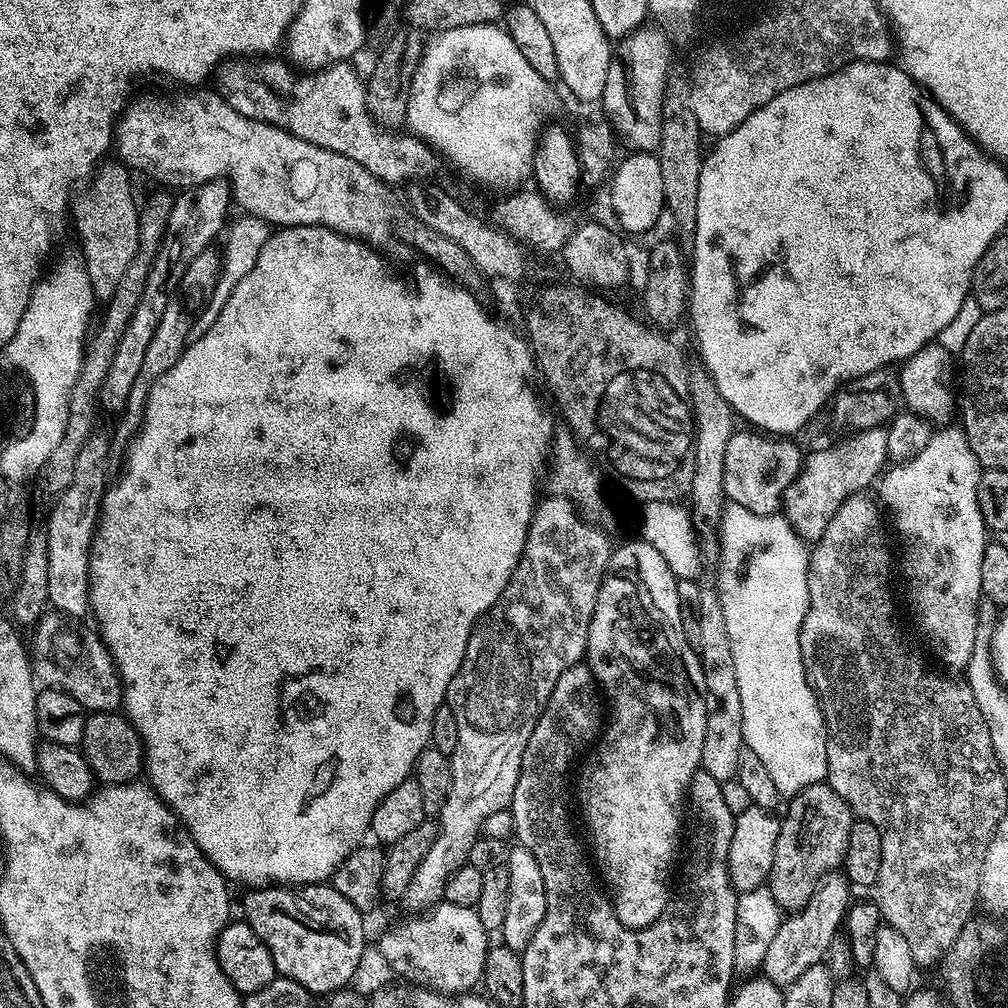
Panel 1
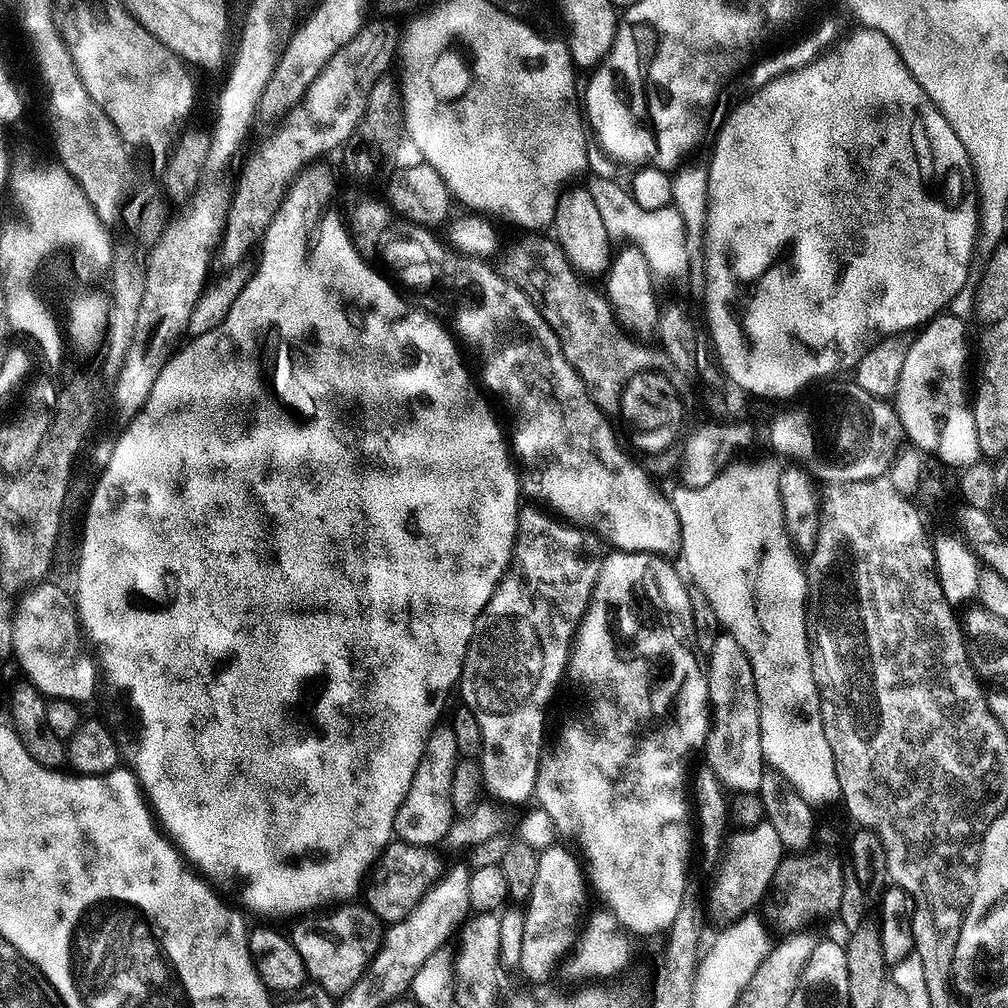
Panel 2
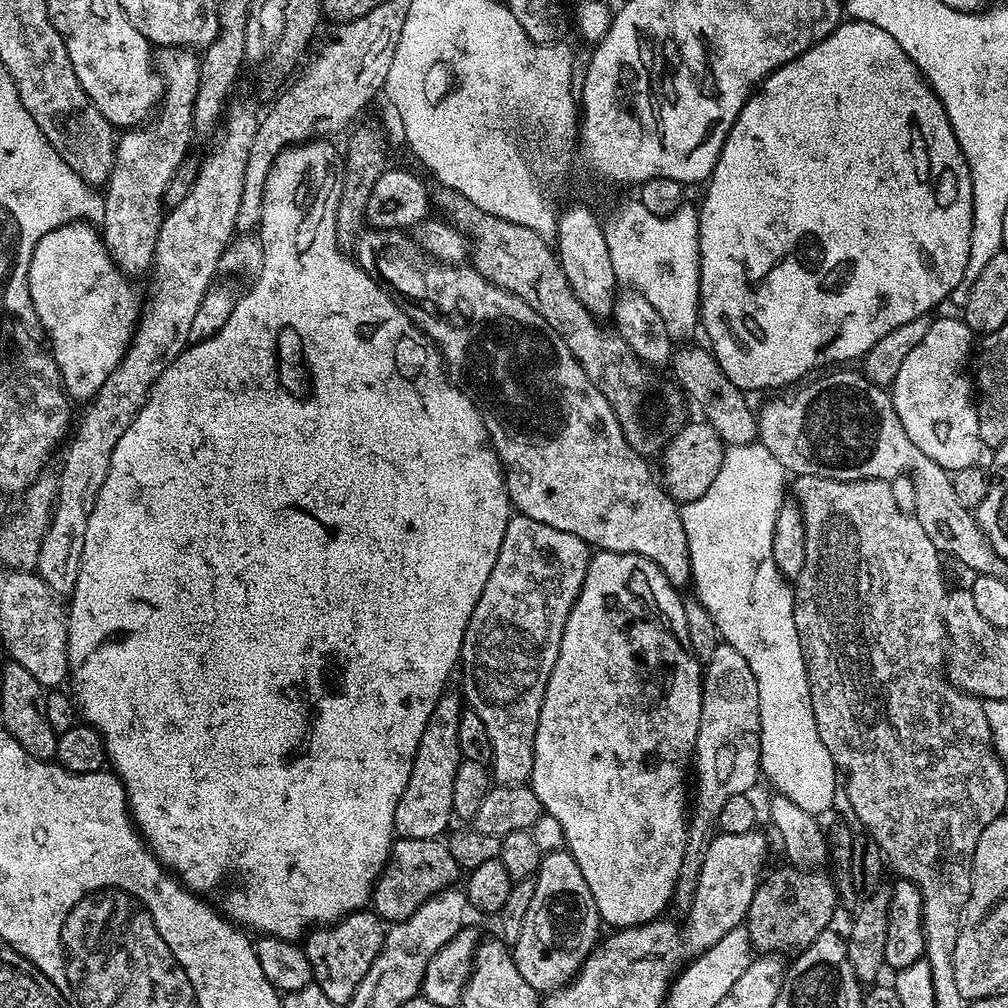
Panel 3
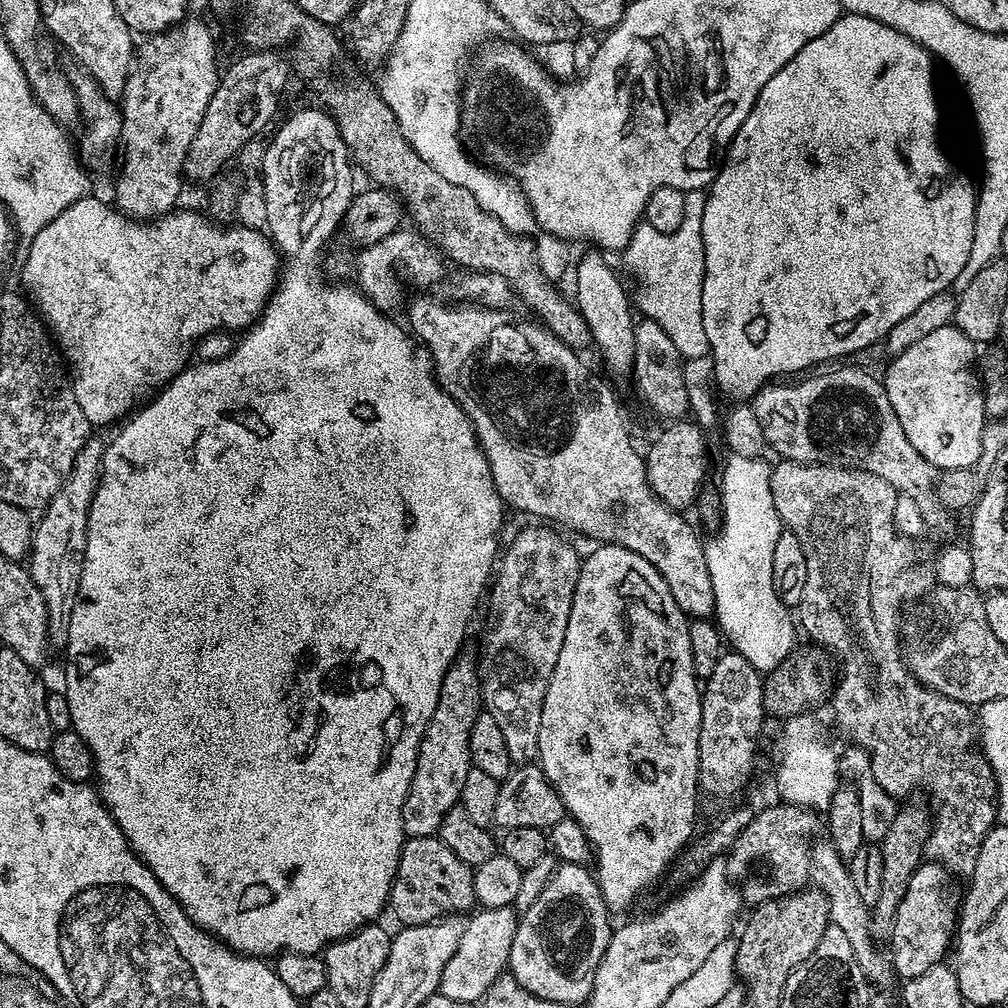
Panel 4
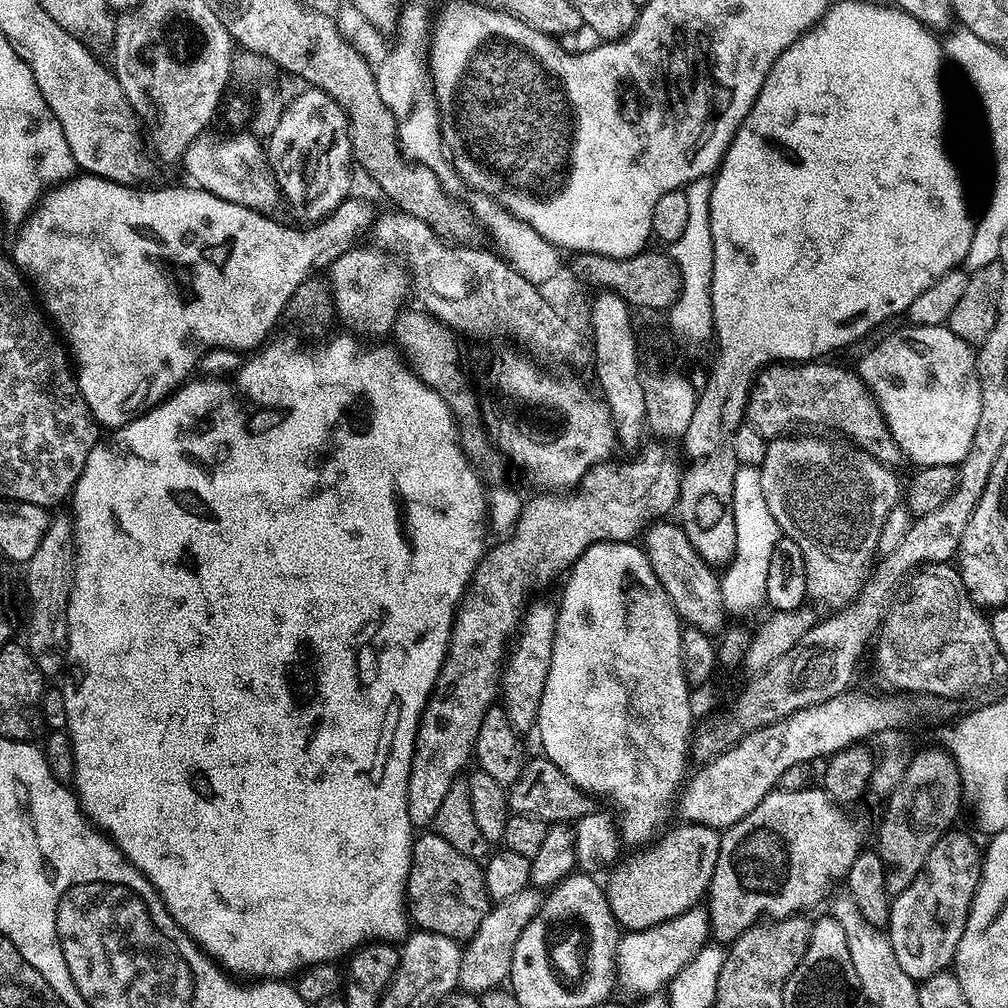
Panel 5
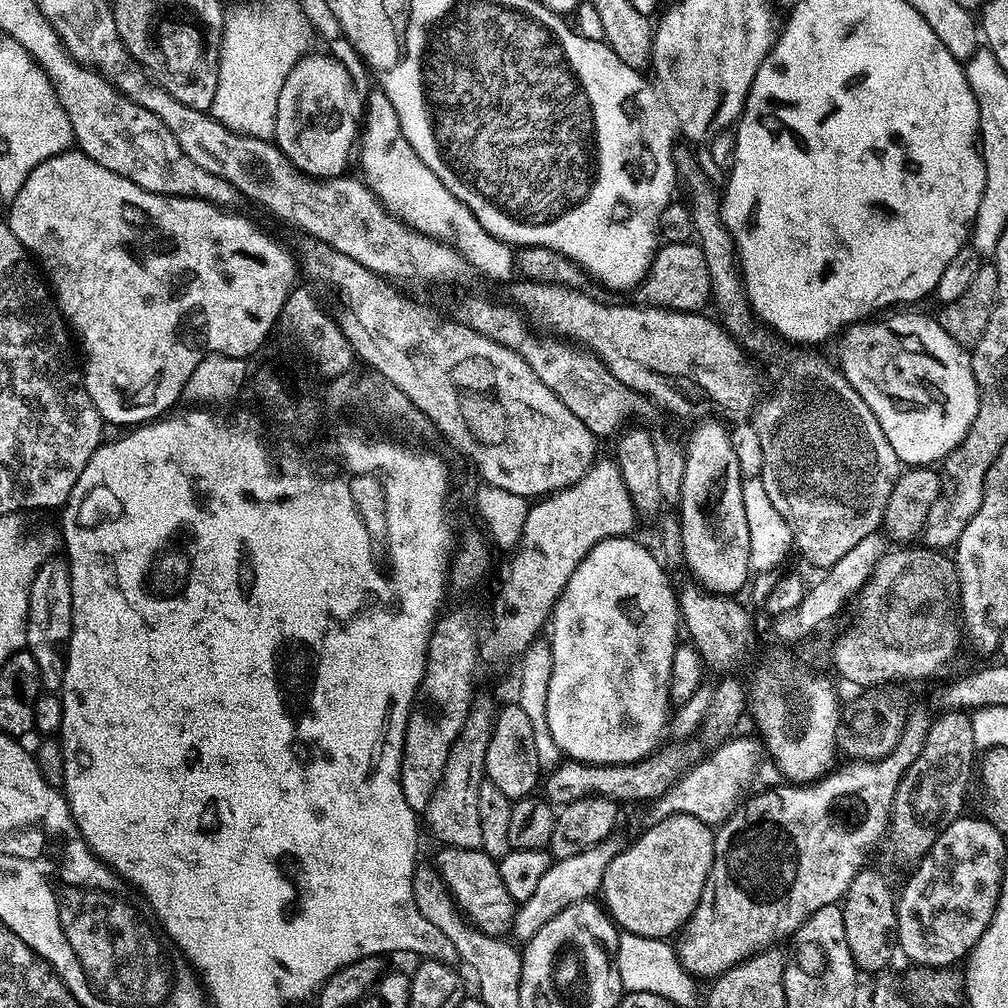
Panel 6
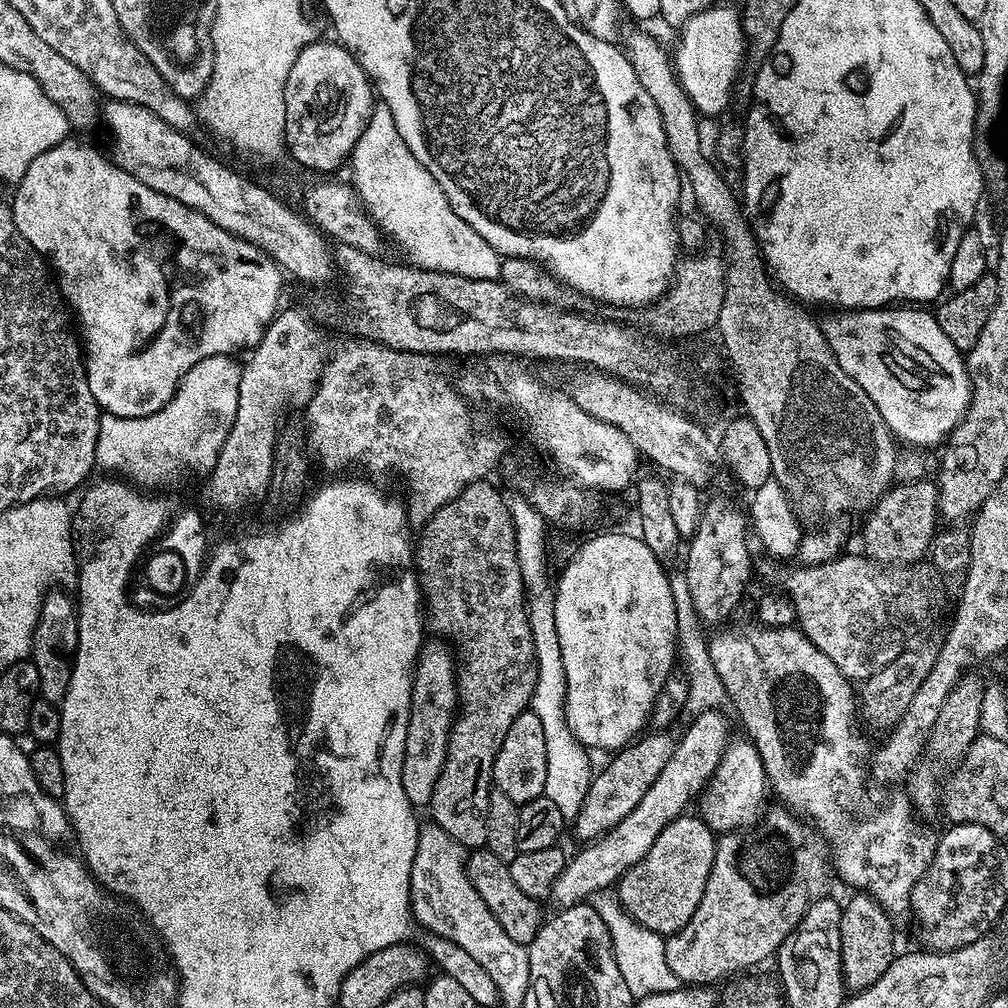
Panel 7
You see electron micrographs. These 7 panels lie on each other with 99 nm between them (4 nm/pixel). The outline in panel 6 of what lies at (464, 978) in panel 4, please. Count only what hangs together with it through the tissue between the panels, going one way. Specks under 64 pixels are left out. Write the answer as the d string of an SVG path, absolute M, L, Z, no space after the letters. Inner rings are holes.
M594 845L585 848L579 854L566 859L554 860L546 870L541 881L537 883L530 898L524 900L513 913L510 932L519 942L527 942L554 916L566 906L576 901L593 897L602 887L604 870L612 857L611 850L605 845Z

